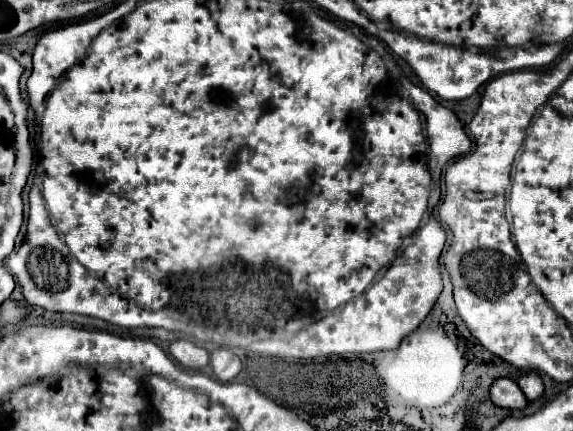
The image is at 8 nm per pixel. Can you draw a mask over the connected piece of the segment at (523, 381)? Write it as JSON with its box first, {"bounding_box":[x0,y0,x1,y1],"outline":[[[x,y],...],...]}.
{"bounding_box":[519,374,543,400],"outline":[[[527,374],[519,378],[519,388],[527,396],[527,400],[537,400],[543,394],[543,382],[537,374]]]}

